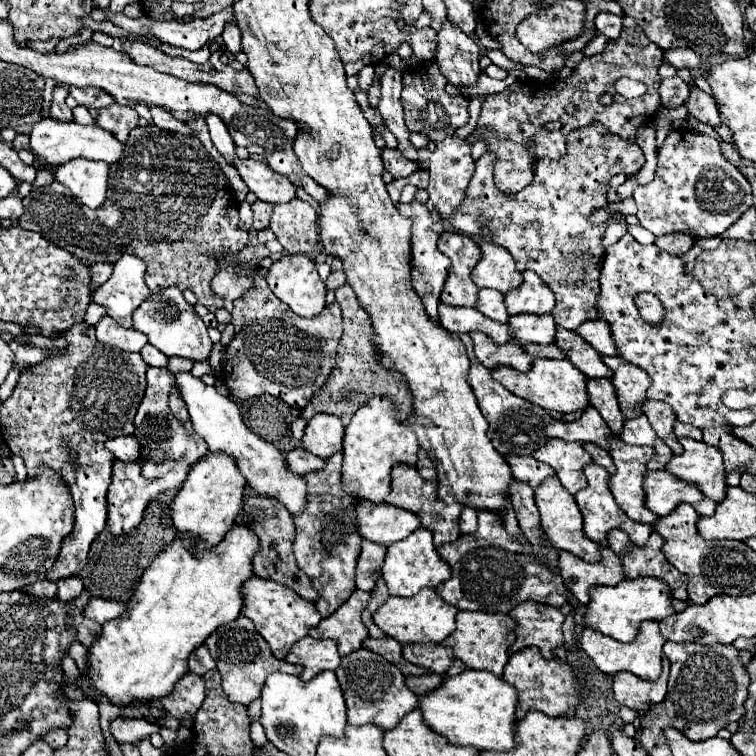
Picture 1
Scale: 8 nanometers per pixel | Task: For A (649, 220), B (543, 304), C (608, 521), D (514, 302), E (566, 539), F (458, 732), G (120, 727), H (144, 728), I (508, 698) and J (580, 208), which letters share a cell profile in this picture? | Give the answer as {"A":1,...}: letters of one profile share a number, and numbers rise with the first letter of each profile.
{"A":1,"B":2,"C":3,"D":2,"E":4,"F":5,"G":6,"H":6,"I":5,"J":7}

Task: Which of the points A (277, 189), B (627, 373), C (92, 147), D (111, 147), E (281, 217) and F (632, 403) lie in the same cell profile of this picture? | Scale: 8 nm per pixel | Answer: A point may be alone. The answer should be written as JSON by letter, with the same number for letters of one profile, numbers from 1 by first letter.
{"A":1,"B":2,"C":3,"D":3,"E":4,"F":2}

